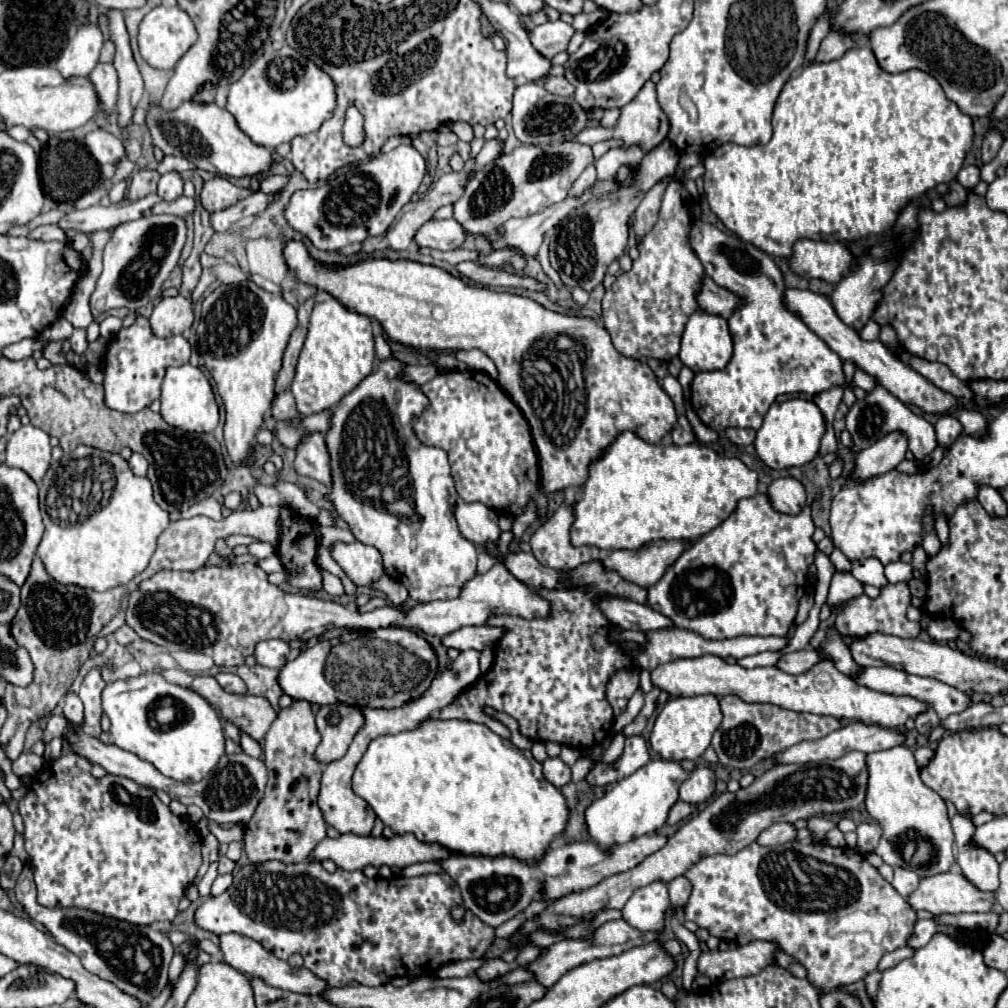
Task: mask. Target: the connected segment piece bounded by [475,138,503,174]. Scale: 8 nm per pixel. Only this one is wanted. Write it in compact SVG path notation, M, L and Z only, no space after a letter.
M499 138L485 140L483 148L481 148L479 154L475 156L475 174L481 172L481 170L485 168L485 164L489 164L491 160L495 160L501 152L503 152L503 146L501 146L501 140L499 140Z

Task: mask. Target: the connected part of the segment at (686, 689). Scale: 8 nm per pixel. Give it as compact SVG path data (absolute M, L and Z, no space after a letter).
M697 656L697 658L683 658L671 660L667 664L657 666L651 672L651 682L655 688L671 694L671 696L699 696L699 694L715 694L727 696L735 694L745 702L767 702L777 704L787 710L795 712L811 712L811 714L825 714L835 718L847 720L861 720L865 724L879 724L883 728L903 728L907 718L915 718L917 714L927 710L927 704L909 698L909 696L893 696L869 690L861 684L855 684L849 676L843 676L831 660L823 658L801 674L785 674L777 668L743 668L739 664L727 664L719 656Z

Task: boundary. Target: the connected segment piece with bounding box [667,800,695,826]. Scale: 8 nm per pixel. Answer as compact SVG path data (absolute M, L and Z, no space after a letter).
M675 802L673 804L673 808L669 810L669 818L667 818L667 824L677 824L677 822L681 822L681 820L685 820L687 816L691 816L691 812L695 810L695 806L691 806L691 804L687 804L687 802Z

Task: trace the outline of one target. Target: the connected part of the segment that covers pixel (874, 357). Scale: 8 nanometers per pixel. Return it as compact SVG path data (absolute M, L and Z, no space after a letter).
M785 288L783 304L787 306L787 310L795 312L795 316L799 316L803 320L803 324L807 324L807 328L811 328L811 332L815 332L833 352L837 352L843 362L853 362L857 370L867 372L869 376L873 376L877 384L881 384L891 394L895 394L903 404L913 404L919 410L923 410L925 414L949 414L949 416L955 416L961 422L963 432L967 432L971 436L985 436L987 434L987 418L979 410L959 406L955 396L951 396L949 392L943 392L941 388L935 388L935 384L931 384L927 378L919 376L919 372L915 372L911 366L903 364L879 340L873 340L873 342L861 340L855 330L851 330L849 326L845 326L839 320L839 316L835 314L829 298L825 298L821 294L815 294L811 290Z

